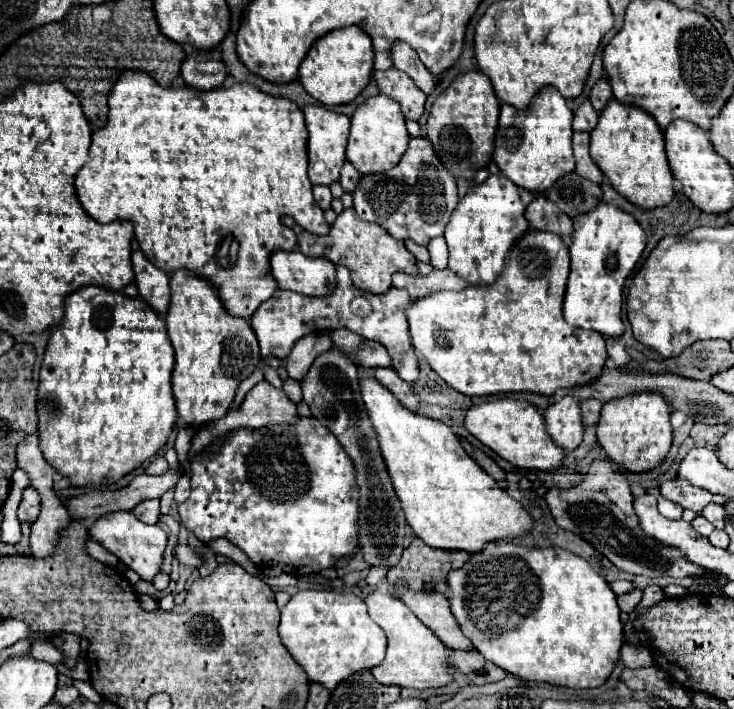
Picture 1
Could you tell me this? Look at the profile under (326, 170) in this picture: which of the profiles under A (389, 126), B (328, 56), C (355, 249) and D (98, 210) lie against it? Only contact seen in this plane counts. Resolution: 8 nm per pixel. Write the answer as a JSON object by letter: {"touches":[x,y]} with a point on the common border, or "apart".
{"A":{"touches":[347,139]},"B":{"touches":[324,104]},"C":"apart","D":{"touches":[306,147]}}

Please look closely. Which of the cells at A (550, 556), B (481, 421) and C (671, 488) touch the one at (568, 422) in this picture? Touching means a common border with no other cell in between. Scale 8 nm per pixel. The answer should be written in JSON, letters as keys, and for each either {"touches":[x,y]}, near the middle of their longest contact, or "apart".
{"A":"apart","B":{"touches":[549,433]},"C":"apart"}

